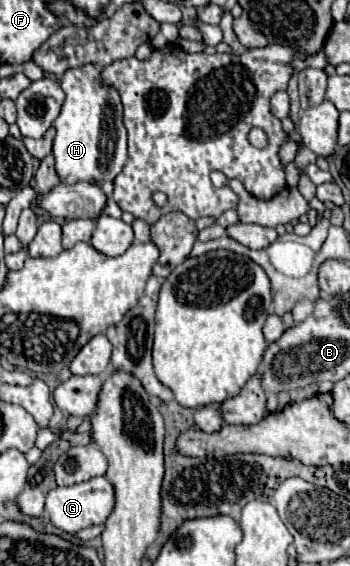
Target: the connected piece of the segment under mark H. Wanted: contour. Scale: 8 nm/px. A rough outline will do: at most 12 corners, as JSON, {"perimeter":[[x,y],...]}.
{"perimeter":[[97,65],[67,69],[55,119],[61,183],[113,181],[123,103]]}

